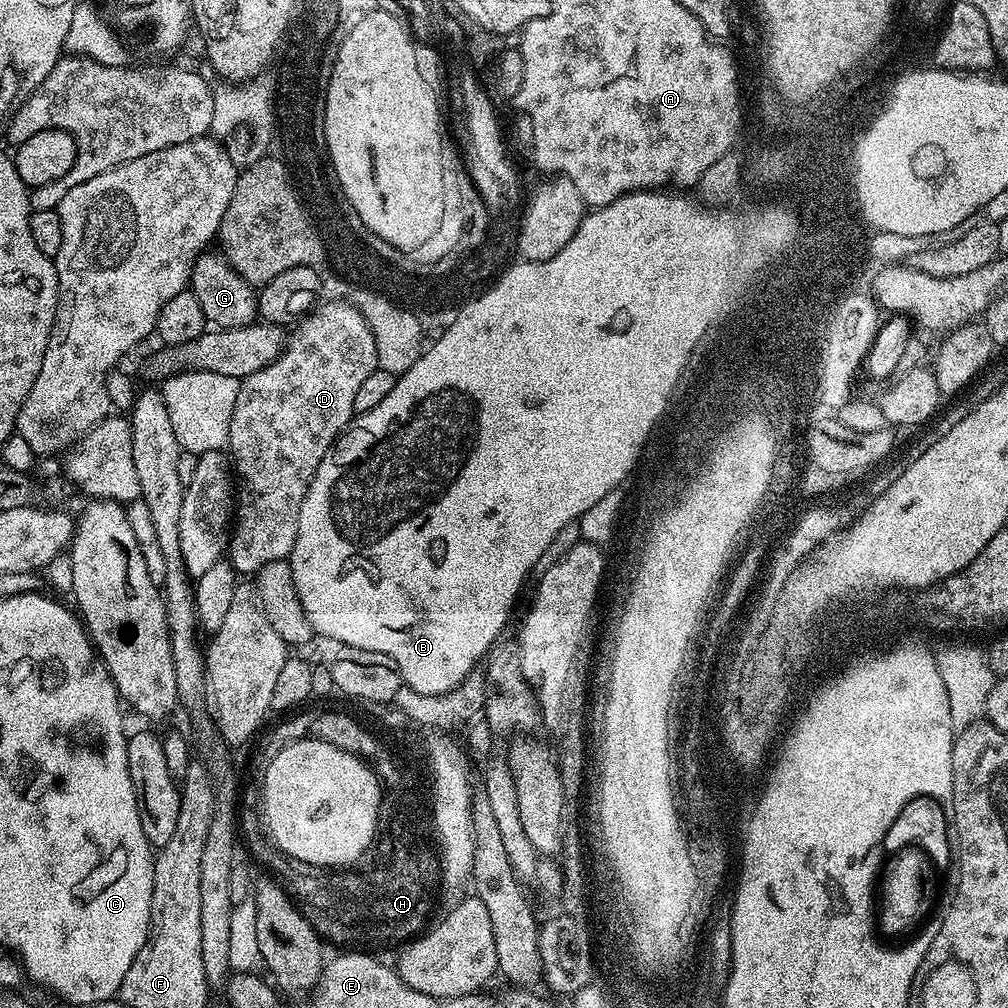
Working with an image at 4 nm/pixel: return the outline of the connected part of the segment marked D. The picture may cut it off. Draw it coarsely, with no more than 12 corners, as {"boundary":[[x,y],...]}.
{"boundary":[[321,303],[240,381],[226,556],[291,557],[302,498],[377,370]]}

